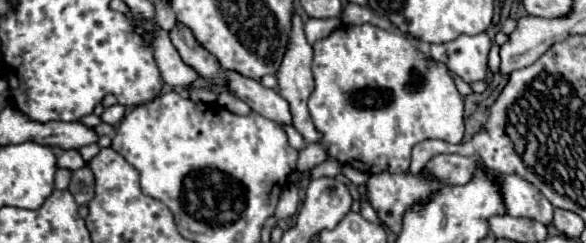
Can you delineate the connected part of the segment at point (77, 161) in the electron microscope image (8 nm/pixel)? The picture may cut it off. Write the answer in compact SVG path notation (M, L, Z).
M64 150L58 152L58 168L68 168L68 170L78 170L86 166L86 162L82 160L82 156L76 150Z

